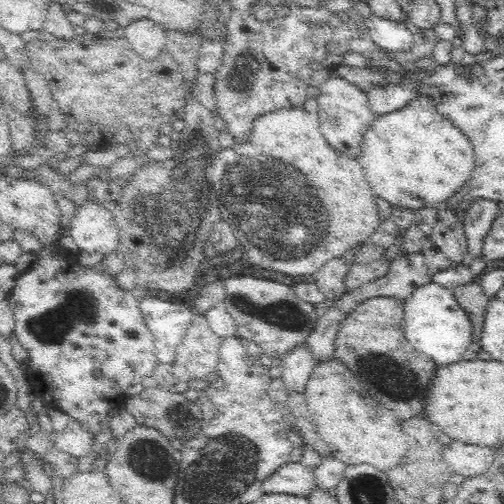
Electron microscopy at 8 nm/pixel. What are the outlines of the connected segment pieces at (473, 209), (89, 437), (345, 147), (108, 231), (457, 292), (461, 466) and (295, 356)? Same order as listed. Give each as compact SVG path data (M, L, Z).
M478 199L473 201L466 210L463 225L468 244L467 252L472 258L486 260L483 256L484 240L496 218L494 201Z
M70 421L66 428L61 432L55 431L54 444L57 450L68 452L74 458L84 457L91 454L91 449L94 445L93 435L83 424L76 421Z
M330 76L319 86L317 102L320 132L324 139L338 152L356 158L360 152L362 136L376 117L369 108L367 93L340 77Z
M98 200L76 205L69 228L73 241L80 248L79 253L108 255L119 243L119 226L114 215Z
M472 282L469 285L453 288L452 294L456 302L467 314L472 329L472 341L478 344L481 339L482 327L485 321L485 312L490 302L490 297L484 294L483 288L478 282Z
M452 442L442 452L448 466L454 468L454 472L462 474L464 480L485 475L492 467L495 460L495 448L470 446Z
M304 340L304 342L296 344L296 348L286 352L278 362L282 366L281 379L287 390L304 395L306 382L308 382L317 363L307 341Z

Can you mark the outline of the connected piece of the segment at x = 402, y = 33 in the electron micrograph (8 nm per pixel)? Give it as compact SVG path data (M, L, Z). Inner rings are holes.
M372 14L370 19L364 19L367 34L380 48L390 52L408 51L416 38L404 24Z

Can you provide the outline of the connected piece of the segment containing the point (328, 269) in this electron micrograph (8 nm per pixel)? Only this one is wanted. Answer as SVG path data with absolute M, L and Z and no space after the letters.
M340 258L329 260L315 273L312 273L313 283L318 286L318 291L326 298L339 298L345 293L344 278L349 266Z

